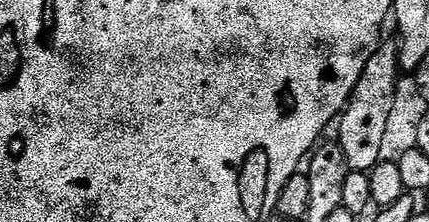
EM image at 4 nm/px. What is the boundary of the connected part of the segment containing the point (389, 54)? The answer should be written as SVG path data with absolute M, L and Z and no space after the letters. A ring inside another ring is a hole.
M381 41L380 47L370 56L366 68L352 93L352 99L344 107L344 113L338 119L340 138L338 144L346 152L349 170L371 172L381 161L384 141L388 138L388 121L392 118L392 109L396 106L396 81L402 77L400 68L400 48L395 41Z

